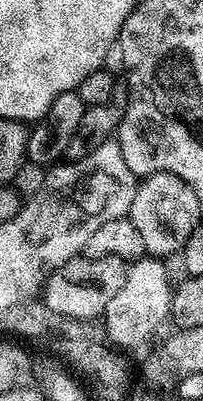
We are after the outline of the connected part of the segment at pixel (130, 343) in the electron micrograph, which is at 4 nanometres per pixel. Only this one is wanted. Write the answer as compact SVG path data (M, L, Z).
M143 256L133 263L126 271L124 288L108 300L104 318L126 318L128 328L132 330L118 330L118 338L108 340L118 340L117 349L122 352L134 350L137 346L142 346L162 325L167 325L170 317L170 296L172 293L172 281L170 274L166 271L165 261L154 256Z

